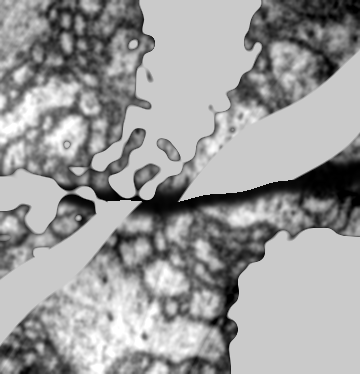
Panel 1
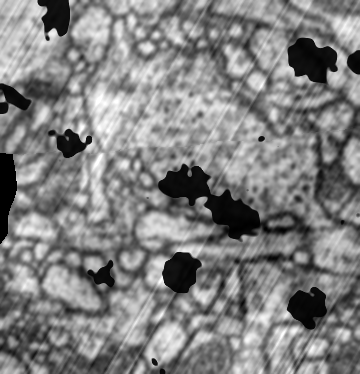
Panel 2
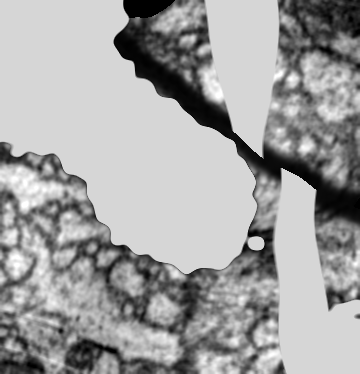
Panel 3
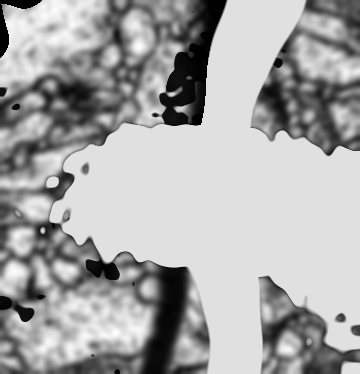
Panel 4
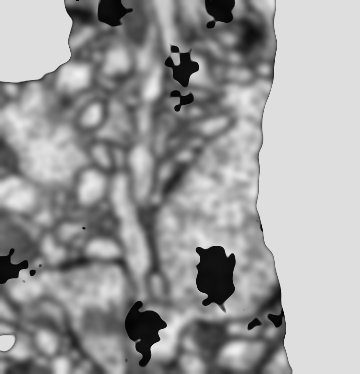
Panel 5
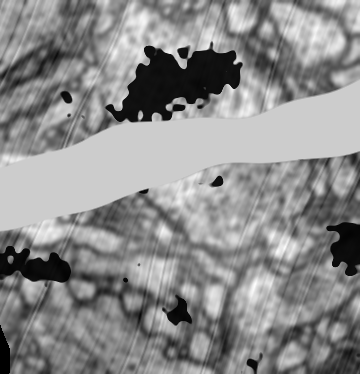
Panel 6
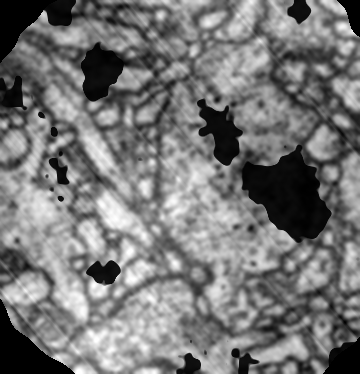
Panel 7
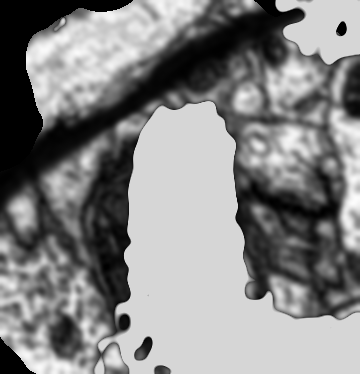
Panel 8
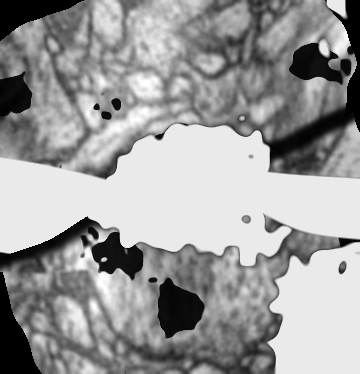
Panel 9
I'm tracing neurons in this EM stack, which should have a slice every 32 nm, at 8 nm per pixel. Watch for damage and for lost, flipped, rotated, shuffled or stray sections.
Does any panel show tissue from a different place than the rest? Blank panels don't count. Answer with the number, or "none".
8

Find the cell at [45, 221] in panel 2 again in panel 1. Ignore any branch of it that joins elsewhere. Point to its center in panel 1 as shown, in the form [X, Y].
[86, 320]

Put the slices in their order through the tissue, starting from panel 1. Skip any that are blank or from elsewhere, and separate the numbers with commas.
1, 3, 6, 7, 4, 5, 9, 2

